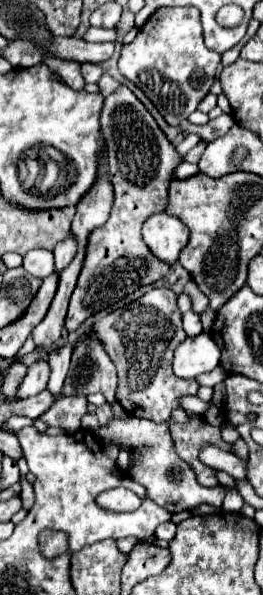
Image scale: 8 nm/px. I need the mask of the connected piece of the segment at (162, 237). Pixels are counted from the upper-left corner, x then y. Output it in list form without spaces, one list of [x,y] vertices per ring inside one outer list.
[[[165,212],[153,214],[143,224],[143,240],[155,258],[167,264],[175,264],[179,258],[179,252],[187,246],[189,228],[181,220]]]

